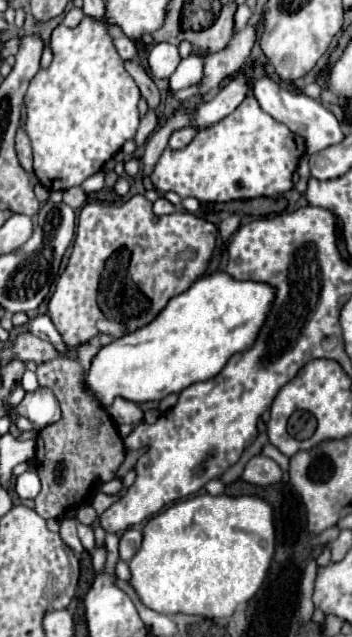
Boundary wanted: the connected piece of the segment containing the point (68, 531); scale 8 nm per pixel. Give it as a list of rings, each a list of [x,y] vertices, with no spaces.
[[[63,518],[63,520],[61,520],[59,536],[61,536],[61,540],[63,540],[75,554],[81,554],[81,552],[83,552],[83,546],[81,546],[79,536],[77,536],[77,520],[75,520],[75,518]]]

